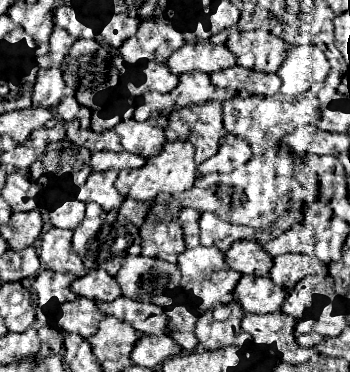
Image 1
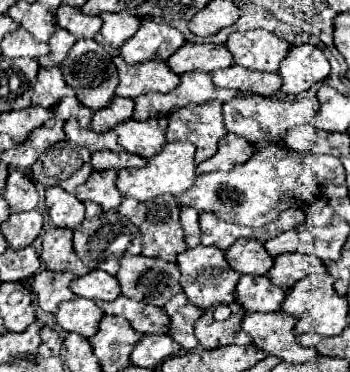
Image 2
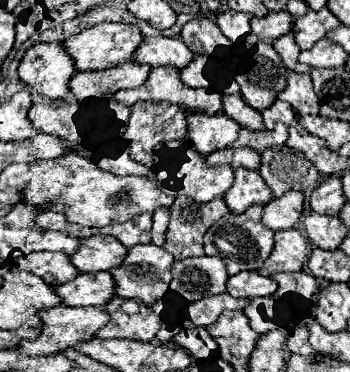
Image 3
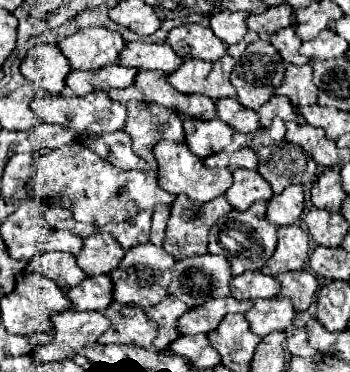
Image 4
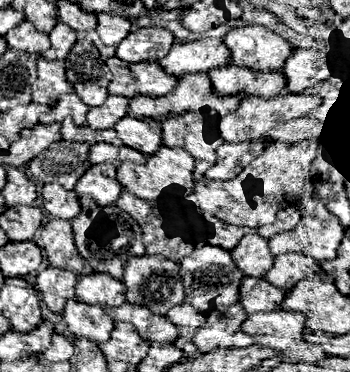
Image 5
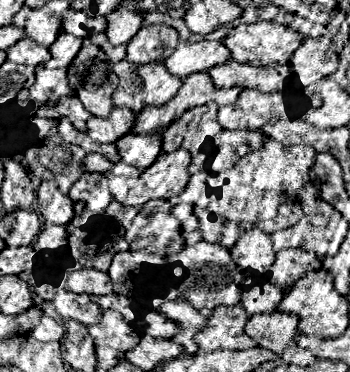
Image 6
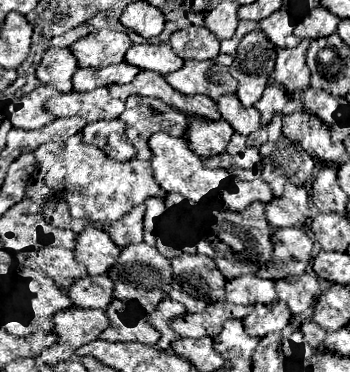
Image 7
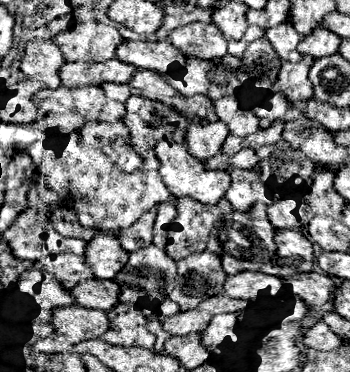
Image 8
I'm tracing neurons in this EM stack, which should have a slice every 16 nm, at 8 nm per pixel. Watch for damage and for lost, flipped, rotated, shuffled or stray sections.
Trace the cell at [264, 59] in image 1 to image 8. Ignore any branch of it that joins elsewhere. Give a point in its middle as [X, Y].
[92, 42]

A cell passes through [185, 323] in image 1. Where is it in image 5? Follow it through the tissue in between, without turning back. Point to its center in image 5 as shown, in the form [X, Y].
[187, 321]

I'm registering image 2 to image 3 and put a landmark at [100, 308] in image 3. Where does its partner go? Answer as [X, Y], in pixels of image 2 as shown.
[248, 313]

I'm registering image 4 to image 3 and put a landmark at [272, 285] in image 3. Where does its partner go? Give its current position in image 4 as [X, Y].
[274, 285]

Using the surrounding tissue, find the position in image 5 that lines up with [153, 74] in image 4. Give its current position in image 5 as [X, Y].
[190, 77]

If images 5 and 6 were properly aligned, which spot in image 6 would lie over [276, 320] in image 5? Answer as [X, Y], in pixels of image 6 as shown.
[273, 323]

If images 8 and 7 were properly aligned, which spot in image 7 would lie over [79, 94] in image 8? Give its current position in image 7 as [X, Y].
[86, 96]

